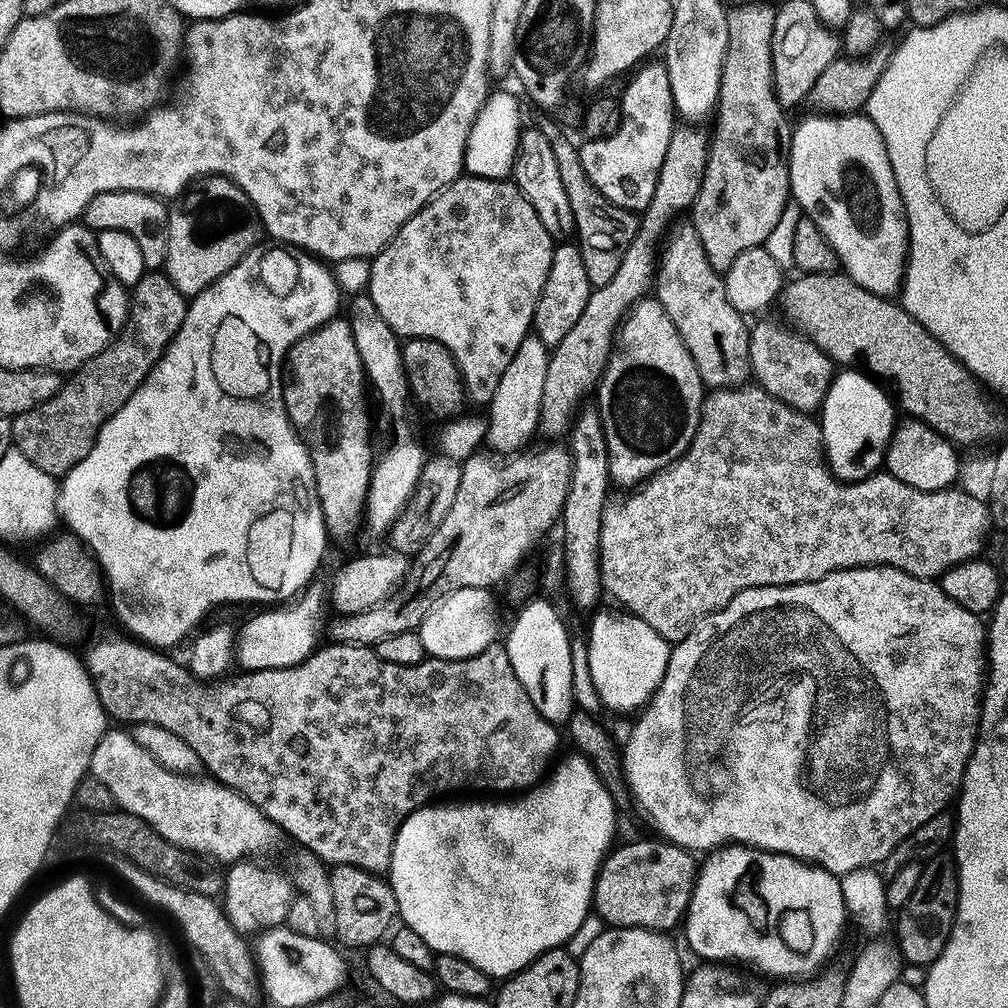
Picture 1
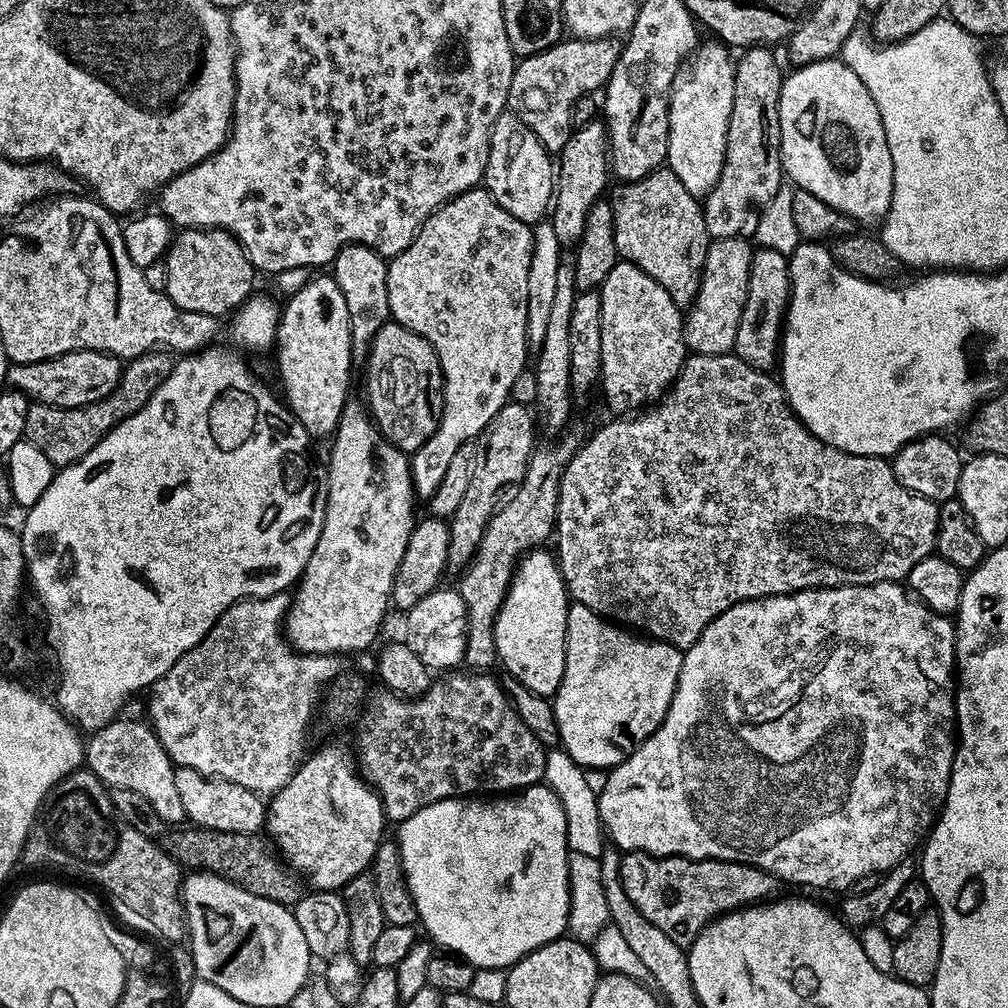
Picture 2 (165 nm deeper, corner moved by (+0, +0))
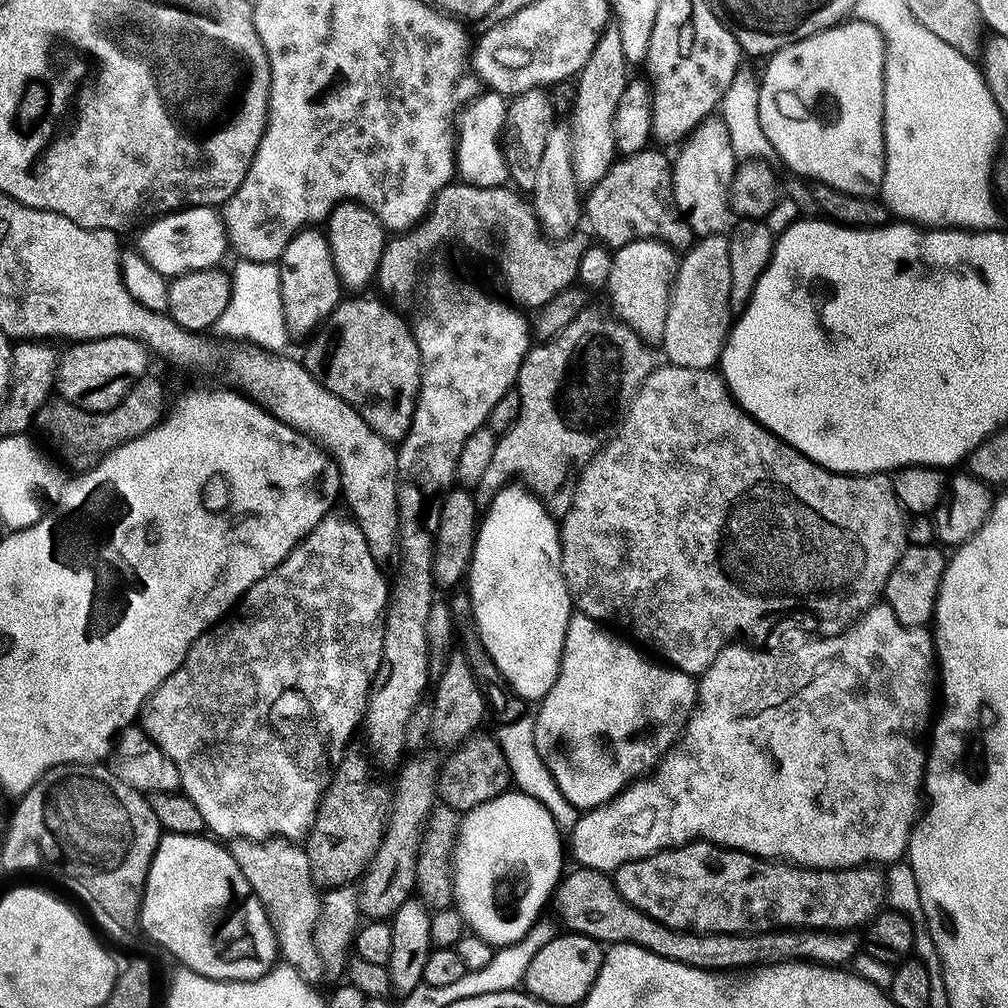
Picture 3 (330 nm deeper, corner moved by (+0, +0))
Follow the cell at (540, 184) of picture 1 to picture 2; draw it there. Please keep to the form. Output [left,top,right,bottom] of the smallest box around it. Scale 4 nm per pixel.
[483,111,558,226]

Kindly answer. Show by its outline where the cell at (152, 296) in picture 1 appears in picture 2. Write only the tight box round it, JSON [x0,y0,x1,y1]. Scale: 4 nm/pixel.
[24,350,174,469]

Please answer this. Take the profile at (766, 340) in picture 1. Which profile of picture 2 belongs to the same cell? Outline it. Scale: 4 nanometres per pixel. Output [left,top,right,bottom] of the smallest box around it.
[735,247,792,370]

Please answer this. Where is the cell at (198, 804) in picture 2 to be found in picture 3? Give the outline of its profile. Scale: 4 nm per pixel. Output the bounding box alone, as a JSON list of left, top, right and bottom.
[228,837,325,984]

